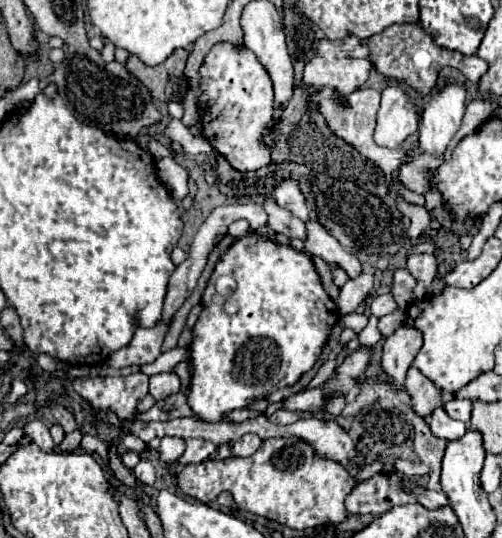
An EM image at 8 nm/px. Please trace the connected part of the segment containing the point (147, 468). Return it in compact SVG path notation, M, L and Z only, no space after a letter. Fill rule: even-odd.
M141 460L141 462L133 468L133 474L135 474L143 484L147 484L147 486L153 486L153 482L155 482L155 468L153 468L153 464L151 464L149 460Z

